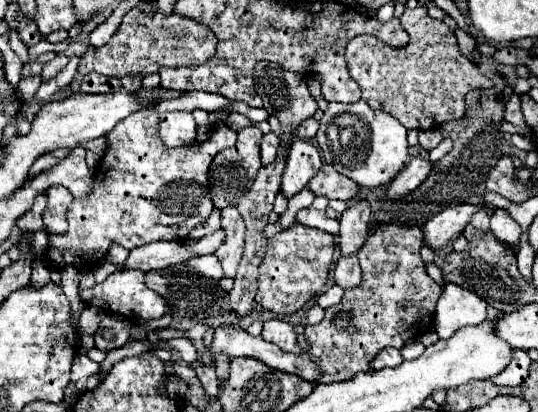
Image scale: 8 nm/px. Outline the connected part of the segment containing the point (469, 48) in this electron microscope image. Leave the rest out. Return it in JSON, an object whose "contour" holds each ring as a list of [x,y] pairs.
{"contour":[[[456,26],[454,32],[456,32],[456,38],[458,38],[458,48],[460,48],[460,52],[462,52],[466,58],[470,58],[472,62],[478,64],[480,54],[476,52],[476,38],[470,36],[468,32],[464,32],[460,26]]]}

